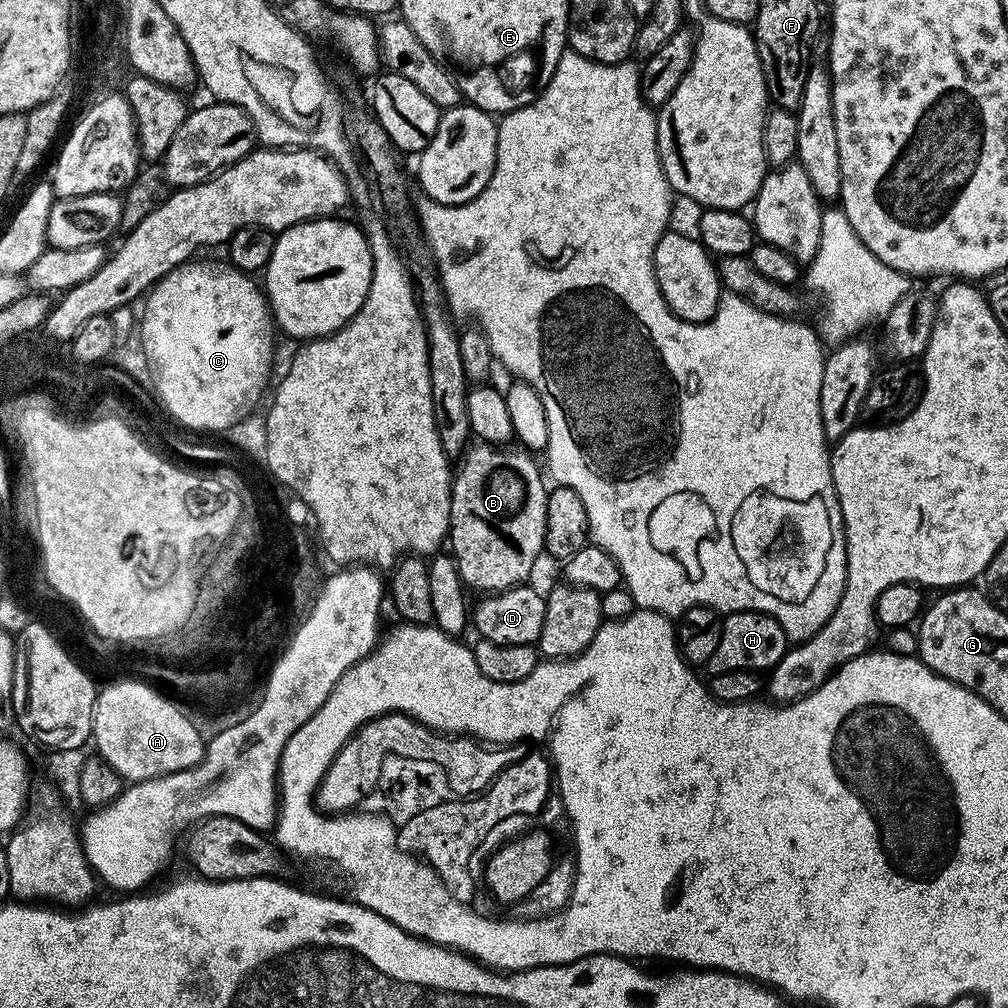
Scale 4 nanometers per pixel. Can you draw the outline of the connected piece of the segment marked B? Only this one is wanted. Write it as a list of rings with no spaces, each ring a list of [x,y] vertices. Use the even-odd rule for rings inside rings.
[[[487,442],[474,444],[459,457],[460,465],[457,468],[455,465],[450,480],[452,501],[448,540],[452,544],[450,552],[457,564],[460,579],[465,585],[469,589],[476,588],[486,594],[495,594],[527,583],[534,559],[544,549],[546,502],[550,488],[544,485],[545,473],[542,468],[540,473],[536,465],[537,457],[523,447],[497,446]]]

